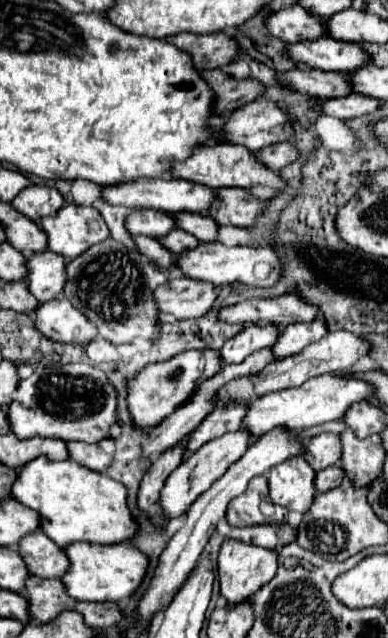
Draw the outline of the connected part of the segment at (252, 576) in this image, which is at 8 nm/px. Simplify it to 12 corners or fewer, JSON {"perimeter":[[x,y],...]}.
{"perimeter":[[225,539],[217,559],[229,605],[279,569],[273,549]]}

